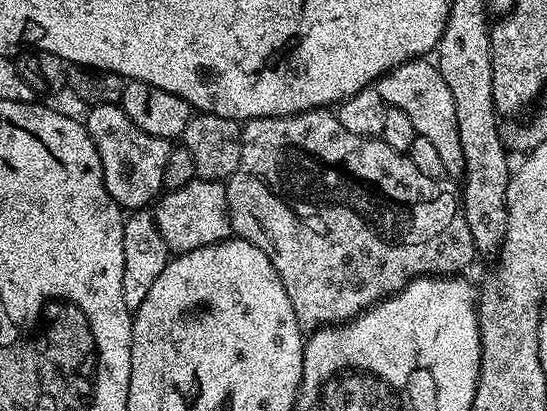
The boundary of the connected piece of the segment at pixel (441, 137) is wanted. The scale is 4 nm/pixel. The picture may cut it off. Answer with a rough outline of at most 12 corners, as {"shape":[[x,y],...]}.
{"shape":[[406,61],[374,82],[463,176],[453,94],[438,64]]}

